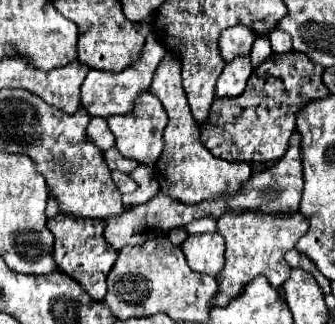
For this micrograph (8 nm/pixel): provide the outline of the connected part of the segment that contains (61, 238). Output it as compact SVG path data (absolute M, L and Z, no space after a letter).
M57 215L47 221L47 229L55 235L53 259L57 263L57 271L71 275L71 279L81 283L81 287L95 301L103 301L107 295L105 277L117 259L117 251L109 247L103 237L103 227L105 223L101 219L69 219L67 215Z

